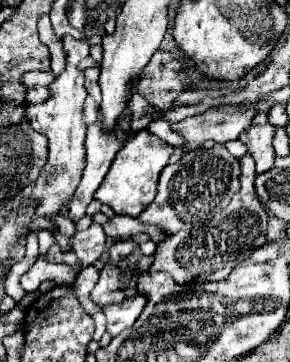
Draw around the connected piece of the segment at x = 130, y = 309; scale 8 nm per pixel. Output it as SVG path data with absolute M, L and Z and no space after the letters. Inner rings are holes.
M136 293L134 297L124 299L122 303L106 305L104 315L108 319L108 333L118 335L124 329L130 329L134 321L140 317L140 311L144 309L144 303L148 303L144 293Z

